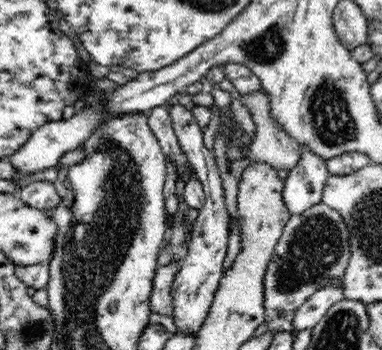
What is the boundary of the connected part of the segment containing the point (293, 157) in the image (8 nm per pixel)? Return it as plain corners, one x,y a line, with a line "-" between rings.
259,89
259,91
255,91
255,93
247,93
247,95
241,94
241,96
241,102
249,110
256,125
256,140
250,143
249,155
244,159
227,159
229,174
237,180
240,180
243,171
253,162
267,163
273,166
275,170
285,169
290,172
291,169
294,169
298,165
298,162
302,157
301,144
297,143
286,131
283,131
280,128
280,125
270,117
269,102
266,91

